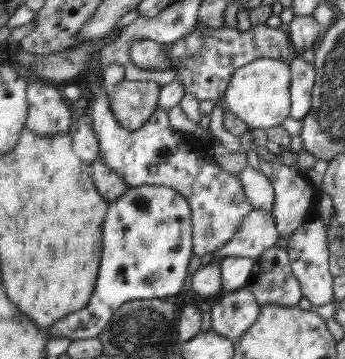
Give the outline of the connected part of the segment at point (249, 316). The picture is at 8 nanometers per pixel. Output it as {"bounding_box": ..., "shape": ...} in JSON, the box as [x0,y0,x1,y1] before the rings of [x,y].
{"bounding_box":[210,287,261,341],"shape":[[[246,287],[228,292],[210,311],[211,330],[222,337],[238,341],[254,326],[261,311],[260,304]]]}

